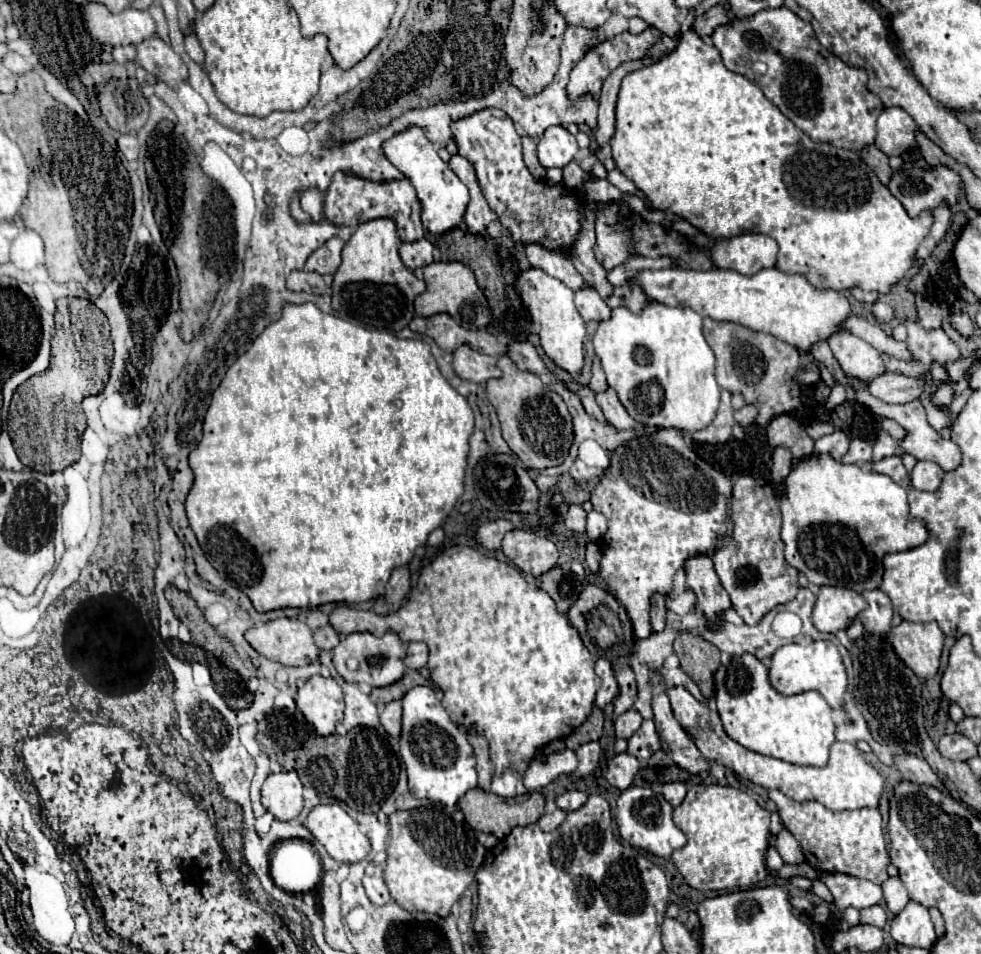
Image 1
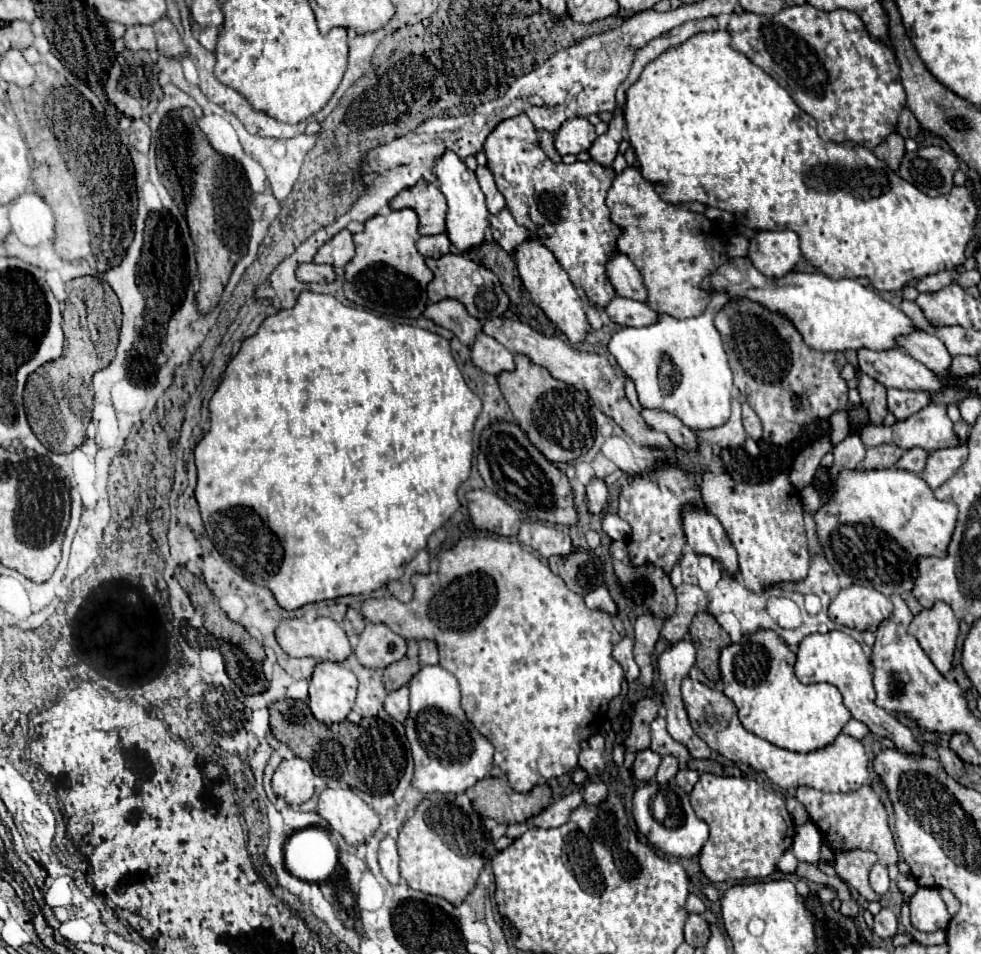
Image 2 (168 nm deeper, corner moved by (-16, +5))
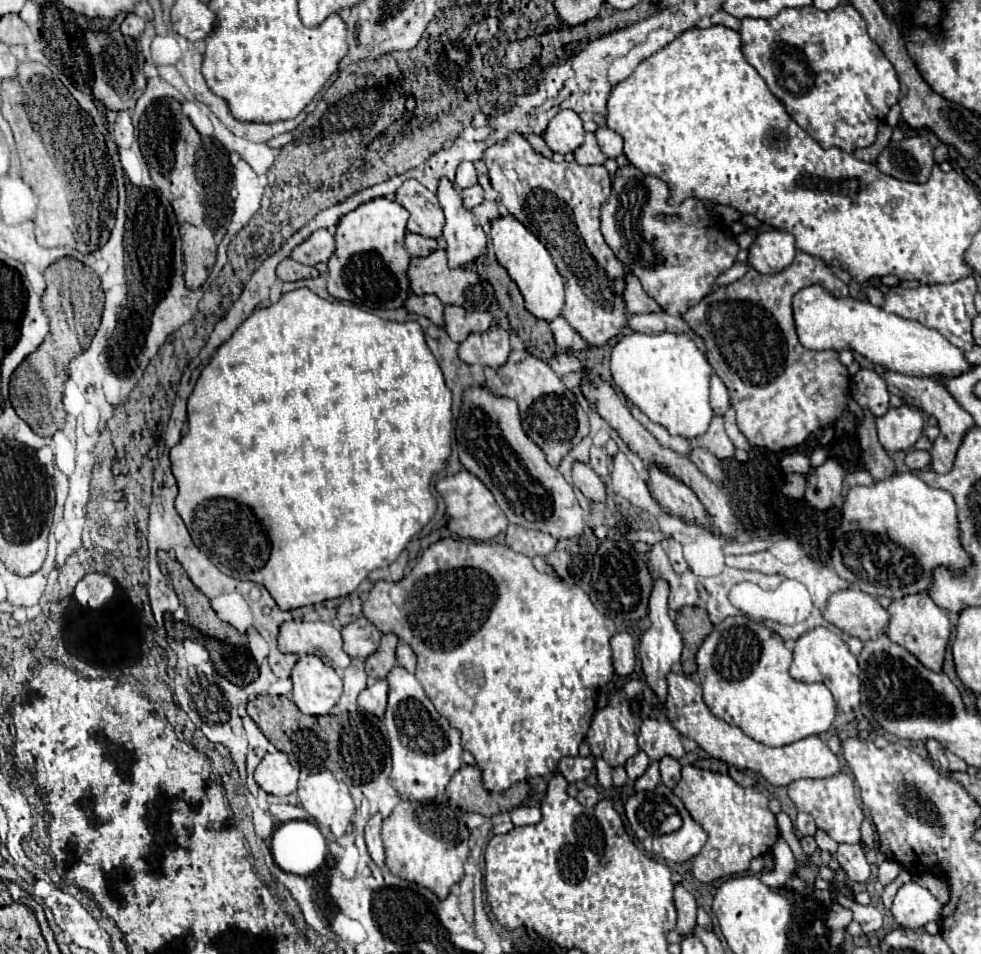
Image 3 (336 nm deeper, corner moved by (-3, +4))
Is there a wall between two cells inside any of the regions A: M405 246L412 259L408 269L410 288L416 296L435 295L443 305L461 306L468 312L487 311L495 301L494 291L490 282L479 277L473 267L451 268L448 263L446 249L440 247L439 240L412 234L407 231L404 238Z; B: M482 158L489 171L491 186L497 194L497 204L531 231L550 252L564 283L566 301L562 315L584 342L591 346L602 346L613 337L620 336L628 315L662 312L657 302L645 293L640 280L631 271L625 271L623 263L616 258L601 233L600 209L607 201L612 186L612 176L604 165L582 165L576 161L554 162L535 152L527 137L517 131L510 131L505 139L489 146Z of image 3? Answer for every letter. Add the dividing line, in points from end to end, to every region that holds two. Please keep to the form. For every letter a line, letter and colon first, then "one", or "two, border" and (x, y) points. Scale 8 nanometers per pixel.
A: two, border (440, 247), (427, 255), (412, 257)
B: two, border (626, 271), (623, 278), (622, 302), (624, 310), (628, 314)

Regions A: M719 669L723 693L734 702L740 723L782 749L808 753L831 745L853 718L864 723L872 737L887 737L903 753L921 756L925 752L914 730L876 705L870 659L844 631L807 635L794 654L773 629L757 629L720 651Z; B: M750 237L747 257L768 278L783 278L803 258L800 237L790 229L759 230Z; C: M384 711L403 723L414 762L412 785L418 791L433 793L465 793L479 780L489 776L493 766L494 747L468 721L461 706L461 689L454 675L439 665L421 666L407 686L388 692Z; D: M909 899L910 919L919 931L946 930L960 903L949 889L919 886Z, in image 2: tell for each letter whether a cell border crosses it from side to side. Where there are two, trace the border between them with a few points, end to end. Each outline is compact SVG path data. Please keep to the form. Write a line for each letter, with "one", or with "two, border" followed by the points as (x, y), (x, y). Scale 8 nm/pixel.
A: two, border (797, 654), (793, 665), (795, 676), (805, 684), (823, 681), (833, 684), (852, 717)
B: one
C: two, border (407, 685), (409, 709), (404, 723)
D: two, border (938, 888), (937, 891), (951, 915)

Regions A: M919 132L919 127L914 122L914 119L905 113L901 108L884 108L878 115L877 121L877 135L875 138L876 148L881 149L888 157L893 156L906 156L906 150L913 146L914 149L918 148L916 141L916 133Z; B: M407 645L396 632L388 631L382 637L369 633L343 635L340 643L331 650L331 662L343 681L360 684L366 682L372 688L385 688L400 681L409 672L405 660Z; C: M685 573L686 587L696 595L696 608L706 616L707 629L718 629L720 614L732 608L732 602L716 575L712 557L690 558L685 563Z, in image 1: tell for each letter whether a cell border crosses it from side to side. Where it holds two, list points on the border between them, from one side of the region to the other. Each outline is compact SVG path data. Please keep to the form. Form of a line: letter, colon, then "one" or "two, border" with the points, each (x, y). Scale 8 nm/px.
A: one
B: one
C: one

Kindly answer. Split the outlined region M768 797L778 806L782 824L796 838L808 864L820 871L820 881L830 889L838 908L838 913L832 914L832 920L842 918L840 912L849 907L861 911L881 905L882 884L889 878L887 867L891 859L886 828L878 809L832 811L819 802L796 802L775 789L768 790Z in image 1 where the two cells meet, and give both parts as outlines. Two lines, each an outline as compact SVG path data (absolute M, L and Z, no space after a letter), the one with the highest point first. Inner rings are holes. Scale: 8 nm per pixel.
M775 789L768 790L768 797L778 806L782 824L796 838L808 864L820 873L847 874L870 880L880 887L888 880L887 867L891 859L886 828L878 809L832 811L819 802L796 802Z
M823 872L819 876L821 882L830 889L834 897L834 904L838 913L832 914L832 920L842 918L840 912L849 907L863 910L872 906L881 905L883 901L882 887L870 880L853 878L847 874Z

